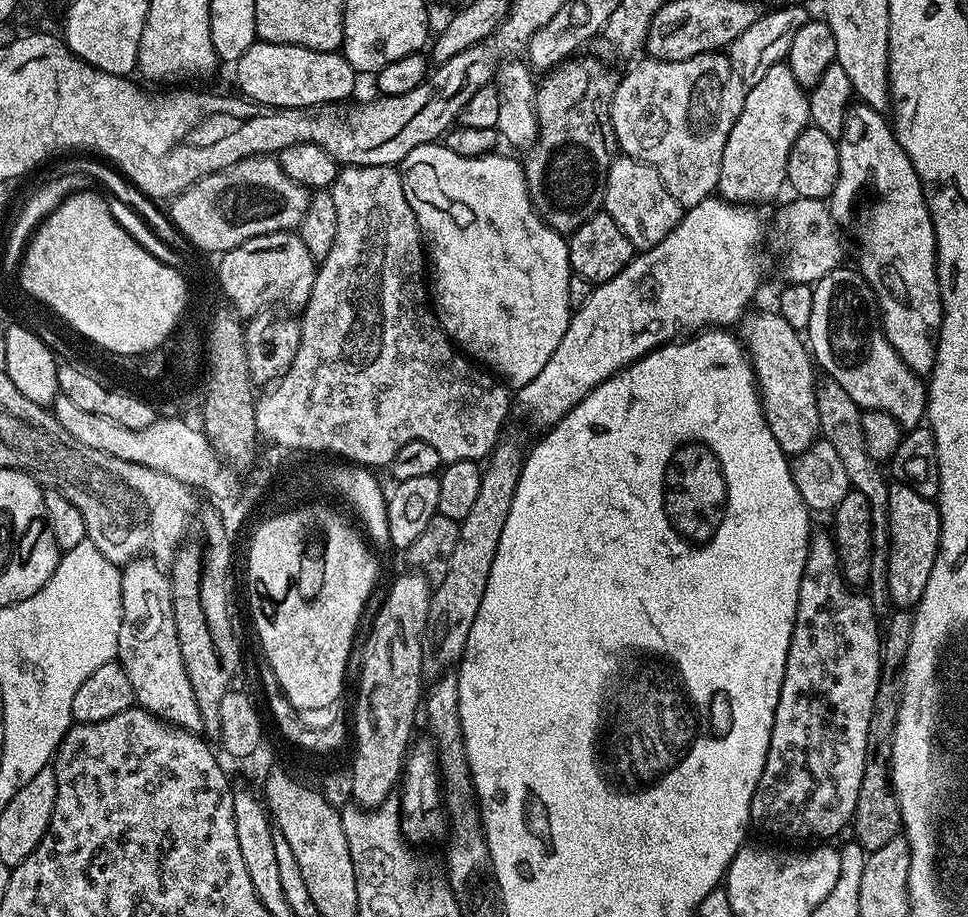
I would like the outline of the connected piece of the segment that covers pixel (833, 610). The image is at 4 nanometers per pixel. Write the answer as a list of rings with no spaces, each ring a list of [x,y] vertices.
[[[817,531],[808,542],[808,557],[806,558],[806,570],[802,574],[802,586],[798,590],[798,610],[794,618],[794,634],[790,638],[790,650],[786,654],[786,670],[782,678],[782,690],[778,694],[776,713],[774,714],[774,726],[770,730],[770,746],[766,766],[762,770],[762,778],[756,787],[756,793],[752,799],[751,823],[756,824],[764,832],[777,836],[777,841],[792,842],[788,840],[816,840],[812,842],[828,842],[839,834],[843,828],[851,825],[853,816],[856,815],[856,803],[858,802],[858,790],[862,786],[862,774],[868,761],[868,731],[870,730],[870,718],[874,710],[874,698],[878,694],[878,684],[881,668],[882,649],[882,624],[876,621],[878,610],[873,606],[871,599],[863,591],[853,590],[848,587],[844,575],[840,569],[840,559],[836,553],[836,541],[827,531]]]

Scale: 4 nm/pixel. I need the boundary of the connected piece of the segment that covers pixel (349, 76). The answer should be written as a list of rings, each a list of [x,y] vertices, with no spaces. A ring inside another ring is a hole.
[[[255,42],[235,62],[234,69],[239,91],[249,101],[269,109],[339,105],[355,90],[358,80],[358,73],[339,51],[319,52],[289,44]]]

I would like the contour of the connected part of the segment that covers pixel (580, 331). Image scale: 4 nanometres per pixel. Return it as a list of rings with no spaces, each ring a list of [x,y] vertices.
[[[709,198],[698,202],[694,207],[687,209],[681,215],[678,226],[674,226],[674,230],[670,230],[670,234],[666,234],[666,238],[662,238],[662,242],[658,242],[652,248],[645,248],[637,251],[631,257],[632,261],[625,263],[619,270],[613,271],[609,280],[604,280],[601,284],[597,283],[592,289],[590,298],[586,298],[586,302],[582,302],[580,308],[575,309],[569,318],[569,325],[566,326],[566,332],[562,336],[562,340],[558,342],[557,349],[550,356],[542,370],[538,371],[538,376],[530,383],[522,385],[515,393],[514,404],[524,411],[524,416],[528,420],[533,420],[540,427],[540,430],[547,429],[549,426],[556,424],[570,410],[574,410],[574,406],[578,406],[578,402],[582,402],[582,398],[586,398],[586,394],[593,392],[598,385],[606,382],[614,374],[618,374],[626,366],[635,364],[637,360],[644,357],[647,352],[653,352],[655,348],[661,348],[663,344],[675,341],[678,334],[695,334],[701,330],[707,329],[709,326],[732,326],[737,323],[749,311],[752,299],[756,296],[756,291],[760,288],[760,247],[764,244],[764,220],[759,216],[755,207],[747,204],[732,204],[729,200],[723,198]]]

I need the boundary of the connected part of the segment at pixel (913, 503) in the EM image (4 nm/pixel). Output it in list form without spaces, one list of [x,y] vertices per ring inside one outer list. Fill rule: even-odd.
[[[899,482],[888,485],[888,598],[897,609],[912,610],[926,590],[934,558],[940,545],[940,509],[936,500],[927,500]]]

